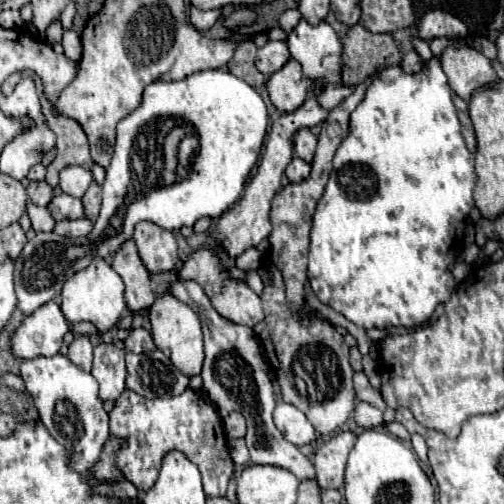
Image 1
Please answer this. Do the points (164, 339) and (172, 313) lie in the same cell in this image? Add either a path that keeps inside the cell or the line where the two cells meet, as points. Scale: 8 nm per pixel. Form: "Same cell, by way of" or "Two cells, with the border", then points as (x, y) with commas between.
Same cell, by way of (167, 326)

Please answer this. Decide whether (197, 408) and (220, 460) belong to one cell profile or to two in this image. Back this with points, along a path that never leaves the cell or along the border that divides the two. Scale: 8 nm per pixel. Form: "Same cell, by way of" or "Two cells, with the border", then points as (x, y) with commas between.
Same cell, by way of (200, 436)

